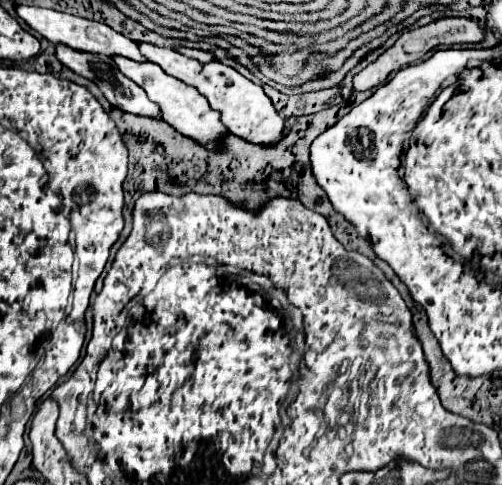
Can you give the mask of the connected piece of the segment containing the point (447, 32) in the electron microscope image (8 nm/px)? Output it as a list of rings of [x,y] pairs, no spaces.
[[[441,17],[441,19],[435,19],[433,23],[429,25],[423,25],[419,29],[409,29],[405,33],[401,33],[401,37],[395,41],[393,47],[389,47],[385,53],[381,53],[373,63],[369,63],[363,71],[359,71],[355,77],[353,77],[353,87],[357,91],[367,91],[371,87],[377,87],[381,85],[387,75],[391,71],[397,71],[399,67],[407,67],[411,63],[417,63],[425,57],[425,53],[429,53],[431,49],[435,49],[437,45],[461,45],[461,43],[479,43],[479,39],[483,37],[483,31],[477,23],[469,21],[467,17]]]

